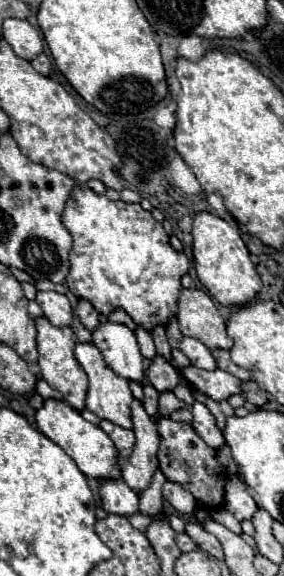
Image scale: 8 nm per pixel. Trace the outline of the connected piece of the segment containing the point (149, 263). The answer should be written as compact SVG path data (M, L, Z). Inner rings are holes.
M76 185L72 189L70 199L62 211L62 223L70 231L74 239L74 247L70 251L70 271L66 275L66 287L78 297L86 299L94 305L94 309L102 315L110 315L114 309L124 309L136 325L144 329L154 329L156 325L166 325L172 315L178 311L178 295L182 291L180 277L188 273L190 261L184 253L172 249L170 239L162 227L148 211L140 205L110 201L104 195L94 193L86 185Z

